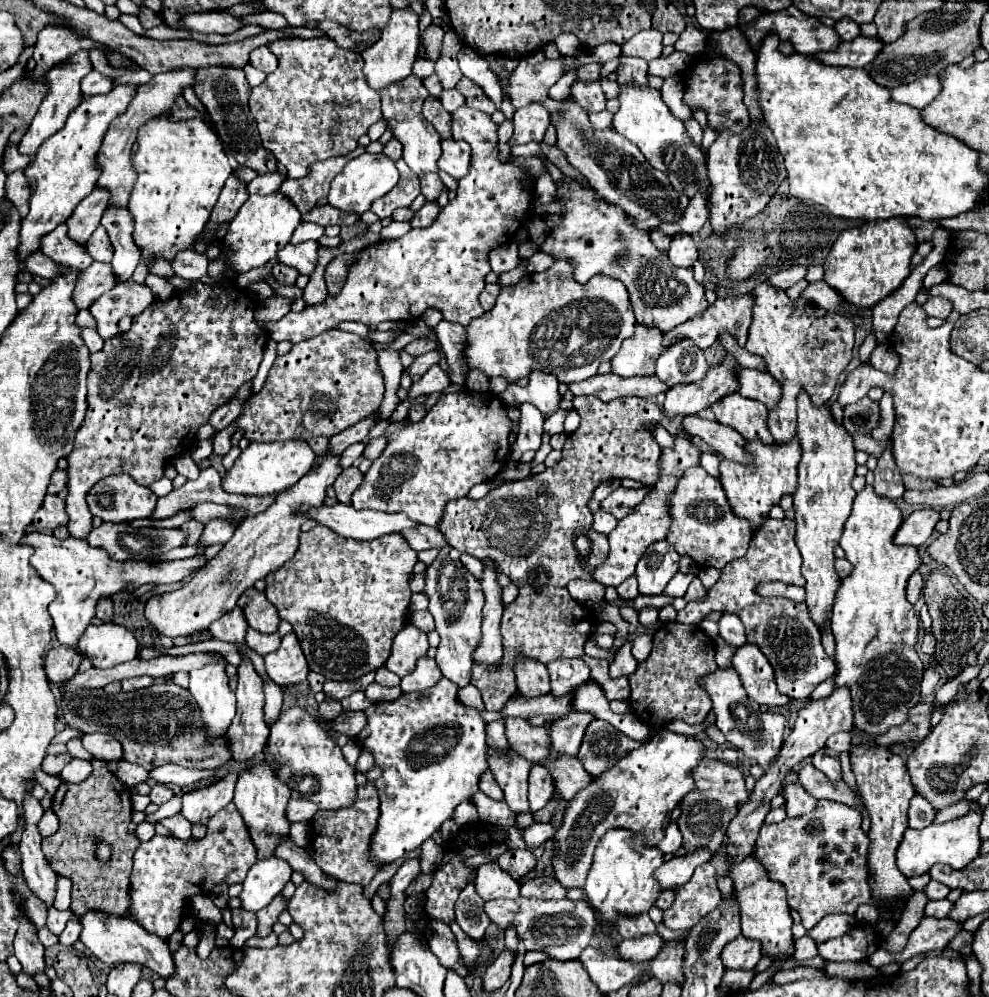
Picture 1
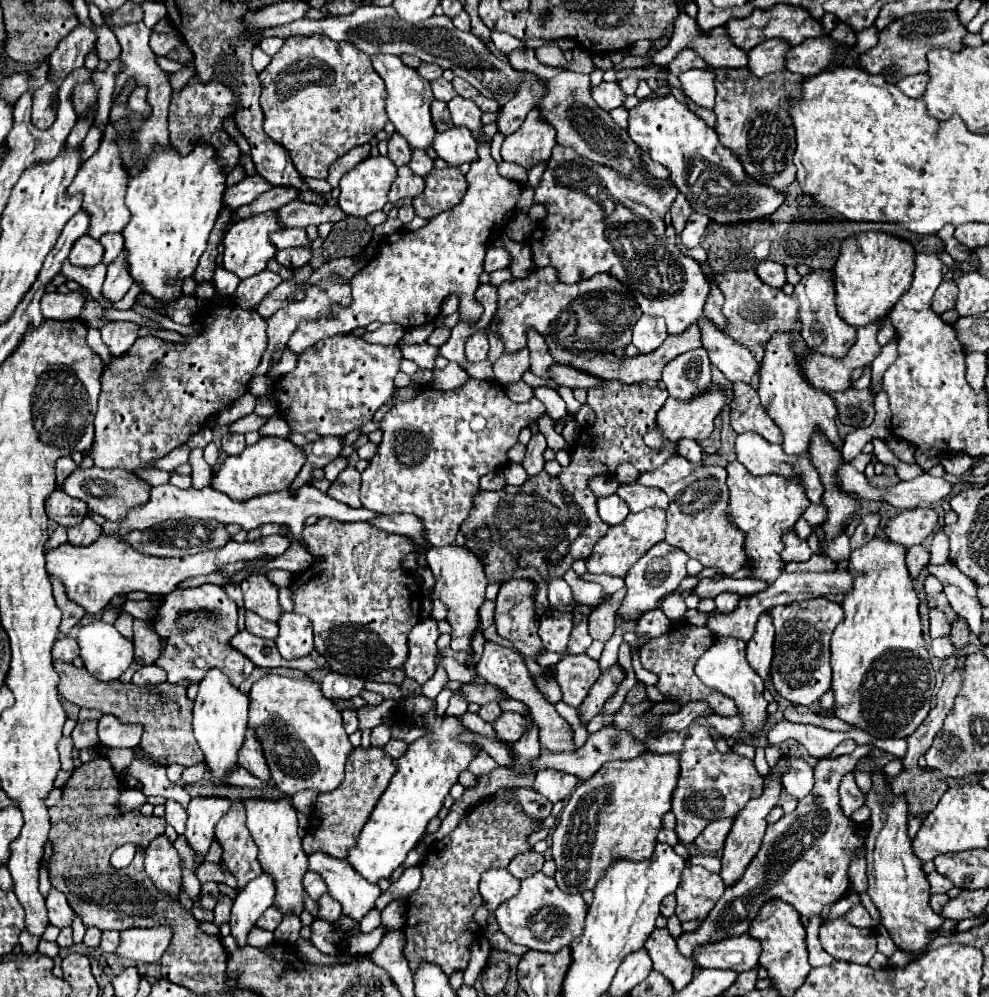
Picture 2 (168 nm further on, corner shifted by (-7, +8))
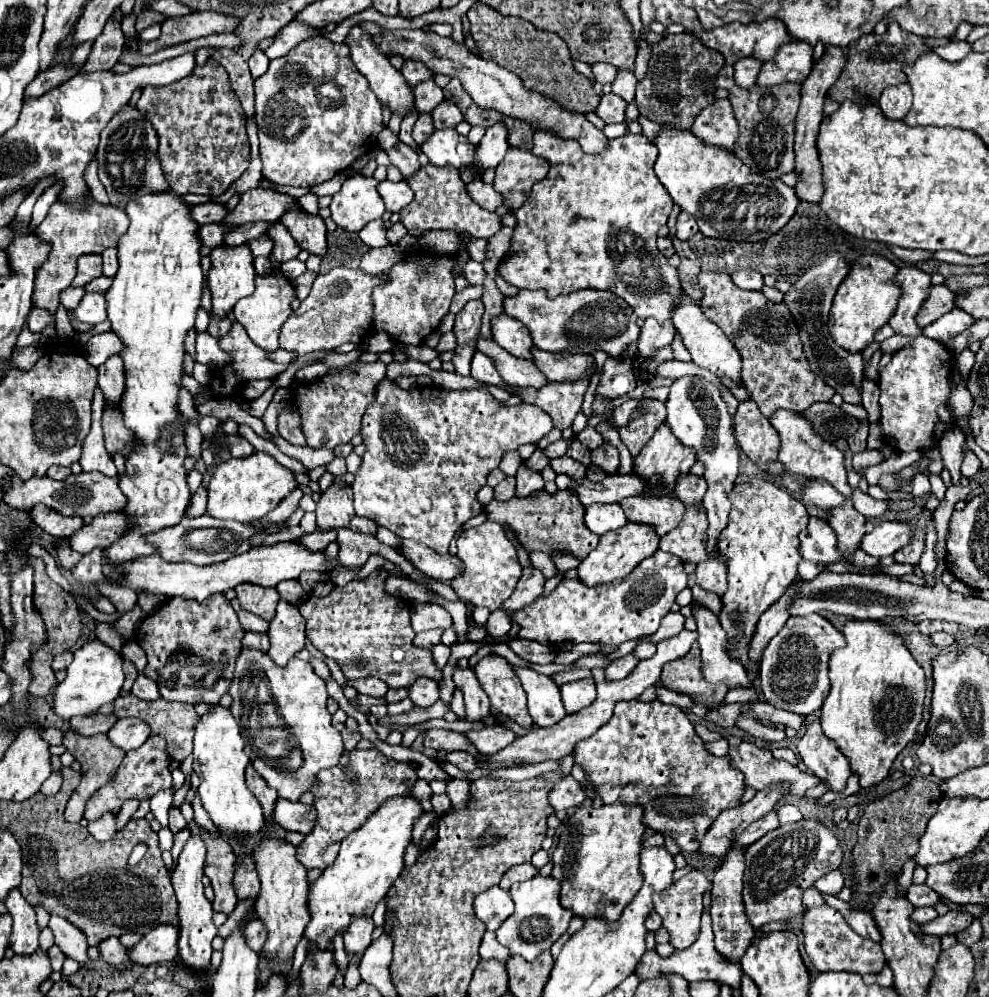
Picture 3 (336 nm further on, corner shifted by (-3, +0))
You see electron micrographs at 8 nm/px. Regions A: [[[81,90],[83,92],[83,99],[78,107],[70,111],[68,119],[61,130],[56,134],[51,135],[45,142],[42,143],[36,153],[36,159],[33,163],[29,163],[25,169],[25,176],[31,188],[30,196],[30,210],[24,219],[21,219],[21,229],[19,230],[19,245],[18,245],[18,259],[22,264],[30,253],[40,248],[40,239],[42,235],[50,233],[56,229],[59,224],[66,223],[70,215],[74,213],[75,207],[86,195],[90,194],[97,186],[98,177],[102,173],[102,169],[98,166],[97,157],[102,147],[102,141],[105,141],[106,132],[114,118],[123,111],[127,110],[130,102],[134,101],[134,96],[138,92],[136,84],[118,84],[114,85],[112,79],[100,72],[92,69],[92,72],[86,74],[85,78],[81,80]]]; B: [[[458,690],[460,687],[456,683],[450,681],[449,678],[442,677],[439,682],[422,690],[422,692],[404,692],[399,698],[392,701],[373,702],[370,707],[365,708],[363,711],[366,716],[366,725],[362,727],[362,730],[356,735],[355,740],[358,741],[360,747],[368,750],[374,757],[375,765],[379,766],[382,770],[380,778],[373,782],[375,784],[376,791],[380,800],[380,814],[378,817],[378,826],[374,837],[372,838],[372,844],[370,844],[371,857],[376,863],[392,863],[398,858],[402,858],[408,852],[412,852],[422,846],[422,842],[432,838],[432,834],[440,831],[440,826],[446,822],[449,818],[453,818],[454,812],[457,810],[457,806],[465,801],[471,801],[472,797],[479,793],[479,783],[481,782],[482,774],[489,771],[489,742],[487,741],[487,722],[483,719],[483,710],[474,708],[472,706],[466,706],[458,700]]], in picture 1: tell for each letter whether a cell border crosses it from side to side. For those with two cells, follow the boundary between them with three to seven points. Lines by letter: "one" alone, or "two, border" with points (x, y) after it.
A: two, border (115, 85), (105, 93), (84, 96)
B: one

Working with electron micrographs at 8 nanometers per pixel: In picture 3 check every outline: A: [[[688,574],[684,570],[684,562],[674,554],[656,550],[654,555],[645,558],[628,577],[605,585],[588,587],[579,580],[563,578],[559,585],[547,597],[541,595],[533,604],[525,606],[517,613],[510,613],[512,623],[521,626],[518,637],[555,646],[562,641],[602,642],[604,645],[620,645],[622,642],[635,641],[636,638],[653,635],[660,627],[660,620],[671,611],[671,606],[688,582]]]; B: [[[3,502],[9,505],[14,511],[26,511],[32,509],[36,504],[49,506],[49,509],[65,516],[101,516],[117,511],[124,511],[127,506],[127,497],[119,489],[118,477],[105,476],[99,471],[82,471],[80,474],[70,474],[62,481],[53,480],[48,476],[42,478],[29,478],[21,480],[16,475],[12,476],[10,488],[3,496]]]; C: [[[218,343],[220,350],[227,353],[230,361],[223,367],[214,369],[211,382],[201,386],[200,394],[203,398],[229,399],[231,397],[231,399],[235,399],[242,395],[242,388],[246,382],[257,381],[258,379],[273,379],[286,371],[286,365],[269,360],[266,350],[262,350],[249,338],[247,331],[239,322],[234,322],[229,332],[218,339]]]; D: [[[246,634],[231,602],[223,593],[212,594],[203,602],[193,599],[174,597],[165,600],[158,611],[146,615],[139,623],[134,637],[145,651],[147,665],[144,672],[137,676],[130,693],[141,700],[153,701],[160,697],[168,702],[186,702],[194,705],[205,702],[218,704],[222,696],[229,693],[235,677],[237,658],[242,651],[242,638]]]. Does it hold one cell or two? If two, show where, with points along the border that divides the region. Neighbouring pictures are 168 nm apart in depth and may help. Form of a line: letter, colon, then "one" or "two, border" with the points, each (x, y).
A: one
B: one
C: one
D: two, border (142, 672), (156, 683), (160, 696)

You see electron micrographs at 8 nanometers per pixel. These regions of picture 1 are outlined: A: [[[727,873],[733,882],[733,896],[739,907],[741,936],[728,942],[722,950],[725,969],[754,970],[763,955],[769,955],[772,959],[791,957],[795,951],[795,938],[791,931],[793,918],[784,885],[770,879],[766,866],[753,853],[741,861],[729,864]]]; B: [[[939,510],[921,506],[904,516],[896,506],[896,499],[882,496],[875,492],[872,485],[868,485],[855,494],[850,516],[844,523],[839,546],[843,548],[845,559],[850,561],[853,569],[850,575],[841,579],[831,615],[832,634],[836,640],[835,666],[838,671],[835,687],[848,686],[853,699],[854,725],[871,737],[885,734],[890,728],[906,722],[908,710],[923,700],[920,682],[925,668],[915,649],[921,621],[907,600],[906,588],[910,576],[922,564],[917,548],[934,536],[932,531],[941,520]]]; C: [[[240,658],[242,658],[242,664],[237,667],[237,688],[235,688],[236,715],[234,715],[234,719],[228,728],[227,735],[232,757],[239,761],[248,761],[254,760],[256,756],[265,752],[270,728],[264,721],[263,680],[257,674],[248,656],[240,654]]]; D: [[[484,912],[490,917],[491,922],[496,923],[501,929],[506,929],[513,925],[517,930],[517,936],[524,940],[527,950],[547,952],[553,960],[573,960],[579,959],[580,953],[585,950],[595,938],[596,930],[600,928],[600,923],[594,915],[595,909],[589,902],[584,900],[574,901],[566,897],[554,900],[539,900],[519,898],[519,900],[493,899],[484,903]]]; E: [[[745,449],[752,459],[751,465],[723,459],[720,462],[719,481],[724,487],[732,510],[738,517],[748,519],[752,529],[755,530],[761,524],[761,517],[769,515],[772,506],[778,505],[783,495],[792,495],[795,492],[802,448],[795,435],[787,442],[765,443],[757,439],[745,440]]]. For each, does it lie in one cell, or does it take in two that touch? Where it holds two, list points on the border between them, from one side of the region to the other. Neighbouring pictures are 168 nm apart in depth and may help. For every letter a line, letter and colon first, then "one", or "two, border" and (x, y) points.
A: two, border (741, 935), (756, 939), (761, 945), (763, 954)
B: two, border (904, 516), (897, 528), (894, 540), (898, 544), (909, 544), (916, 549)
C: one
D: one
E: one

